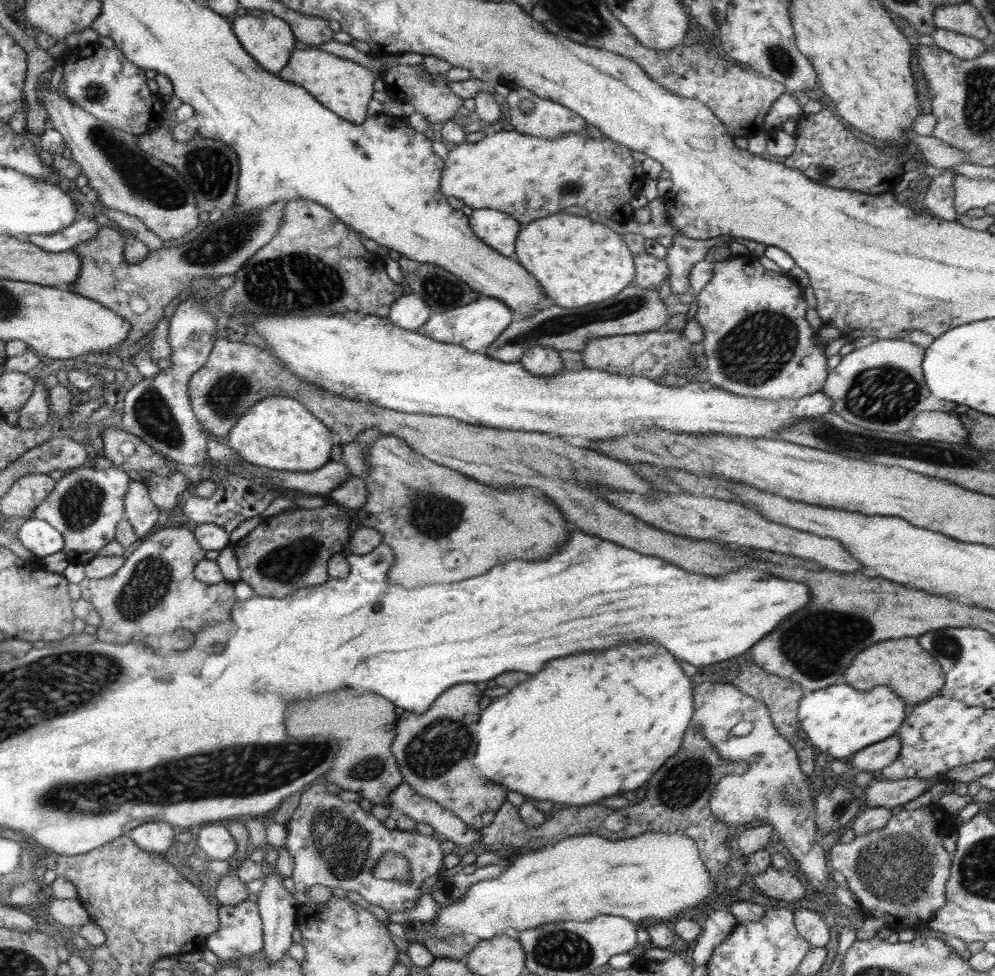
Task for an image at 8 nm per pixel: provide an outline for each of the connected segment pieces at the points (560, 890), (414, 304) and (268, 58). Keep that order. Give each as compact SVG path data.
M646 833L644 835L616 841L607 840L606 838L595 835L576 836L562 840L544 849L540 849L538 852L530 852L530 854L526 854L526 856L520 856L518 860L514 860L514 864L509 865L500 875L471 884L469 889L464 893L464 896L456 901L456 904L440 907L438 914L436 914L436 920L434 920L431 926L433 926L433 932L435 932L439 938L447 938L447 936L451 934L453 934L453 936L475 934L482 940L490 940L496 935L502 935L507 928L514 928L514 930L522 932L523 930L536 928L540 925L560 923L568 920L584 923L585 921L593 920L597 915L620 916L630 920L632 923L638 923L647 918L661 919L664 922L673 922L678 918L678 914L680 914L686 906L698 904L704 897L713 892L714 887L715 879L711 878L711 874L703 865L696 842L692 840L692 838L682 835L681 833Z
M407 294L400 296L391 306L387 316L388 320L402 330L417 331L431 318L433 310L426 306L424 299Z
M264 13L260 17L252 15L239 17L235 15L231 18L231 25L244 50L266 72L270 72L271 74L276 75L288 64L291 52L296 48L296 44L298 43L289 24L272 13Z

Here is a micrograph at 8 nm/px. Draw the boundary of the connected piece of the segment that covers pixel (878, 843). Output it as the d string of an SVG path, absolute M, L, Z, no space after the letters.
M928 803L921 806L921 808L916 808L916 810L897 809L896 814L890 818L890 822L882 828L872 830L872 832L866 835L860 835L854 838L850 844L841 844L840 842L834 845L830 852L828 852L828 864L831 870L836 869L846 877L847 887L857 896L860 909L866 913L866 916L882 918L886 922L887 927L892 929L895 929L897 924L906 924L909 928L920 927L934 919L936 912L940 911L946 902L945 886L951 871L951 854L945 850L943 840L955 829L952 816L940 809L937 805Z

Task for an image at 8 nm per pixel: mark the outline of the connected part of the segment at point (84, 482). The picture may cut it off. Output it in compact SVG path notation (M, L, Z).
M115 464L107 469L75 468L57 480L53 491L35 508L33 517L57 528L64 537L63 551L70 563L87 563L100 548L115 539L117 524L125 518L124 497L131 478Z

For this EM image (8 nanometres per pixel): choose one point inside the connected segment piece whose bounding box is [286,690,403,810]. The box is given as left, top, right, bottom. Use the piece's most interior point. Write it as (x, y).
(365, 726)

